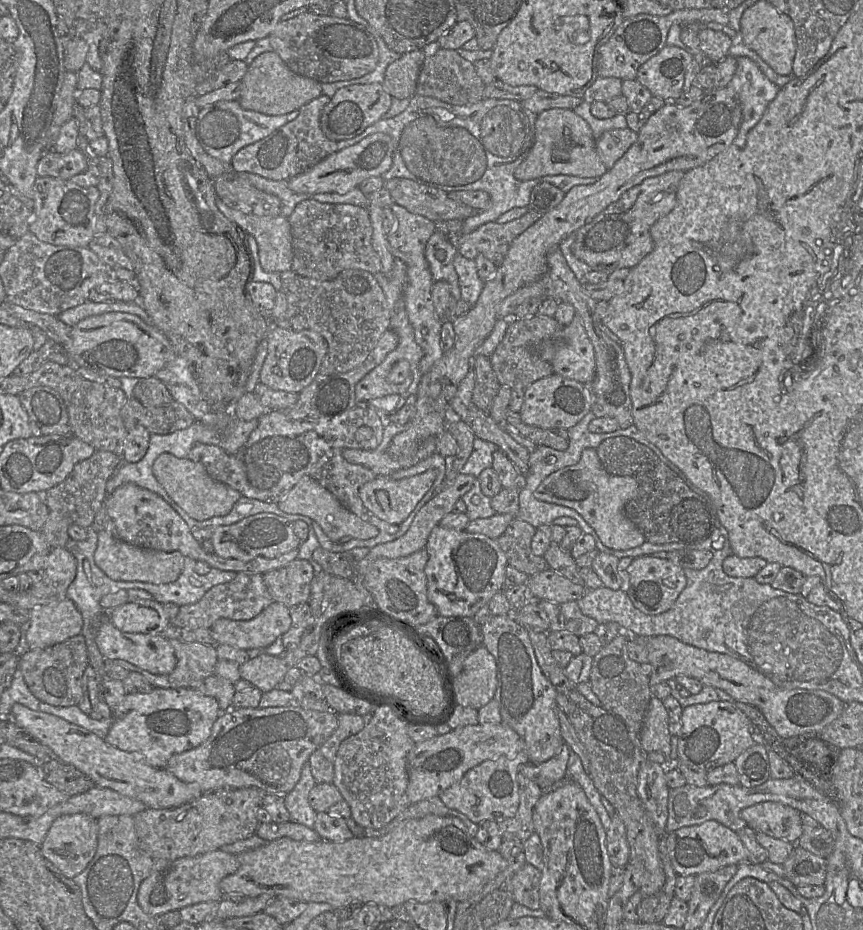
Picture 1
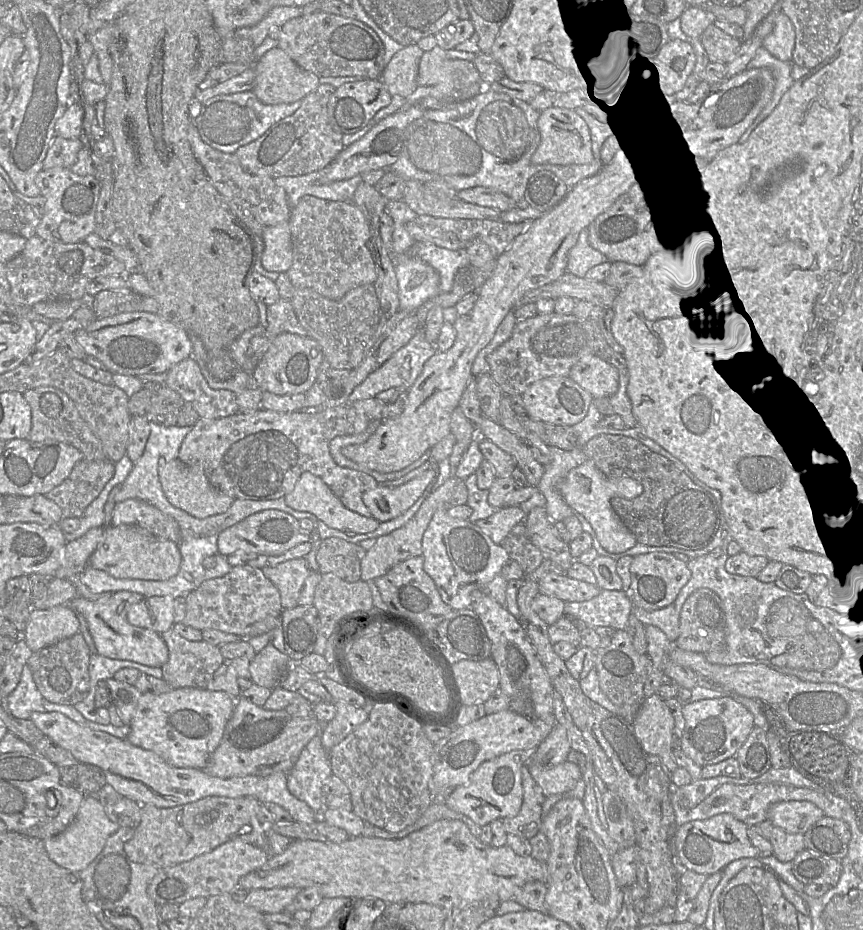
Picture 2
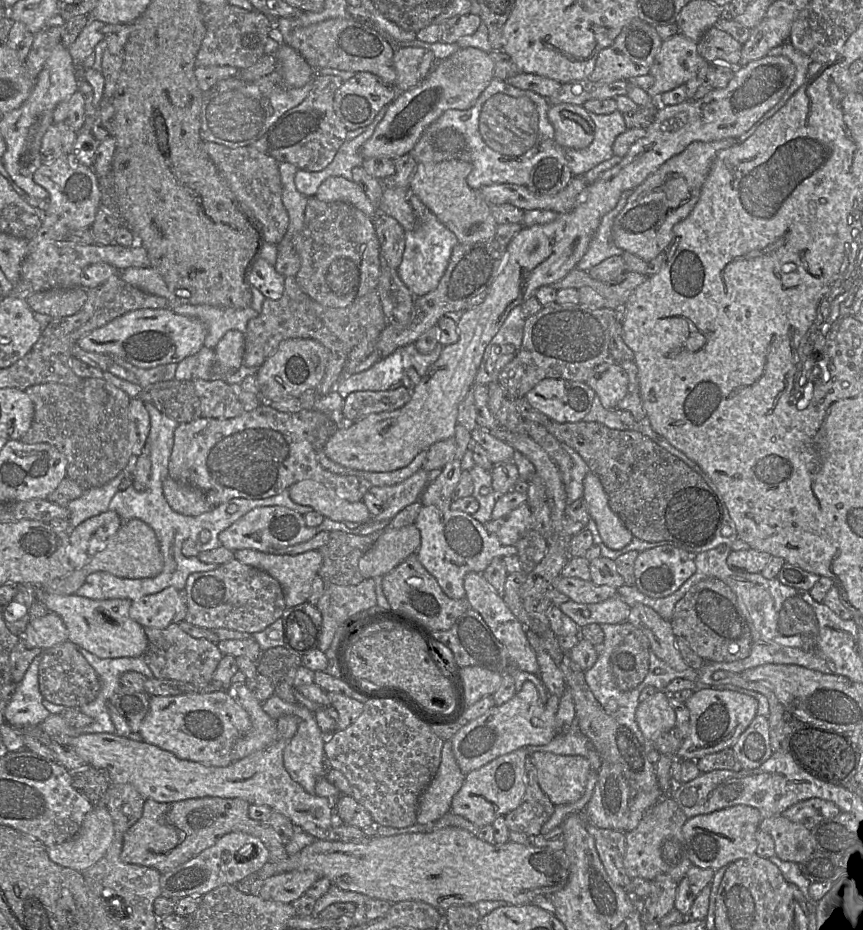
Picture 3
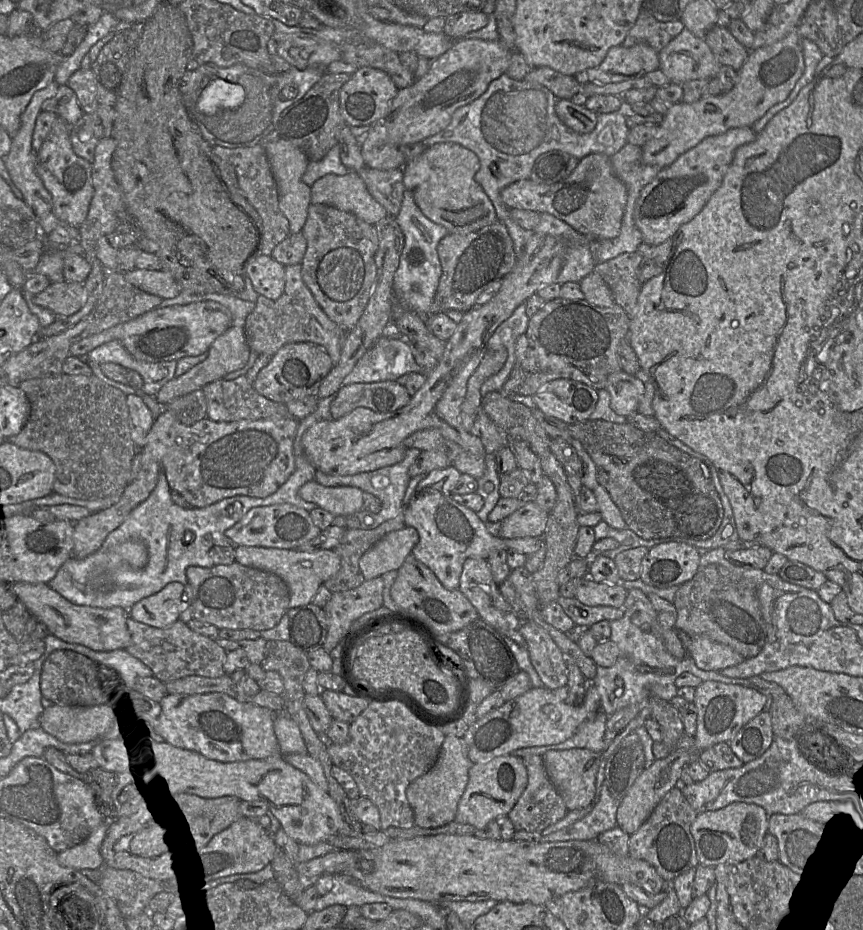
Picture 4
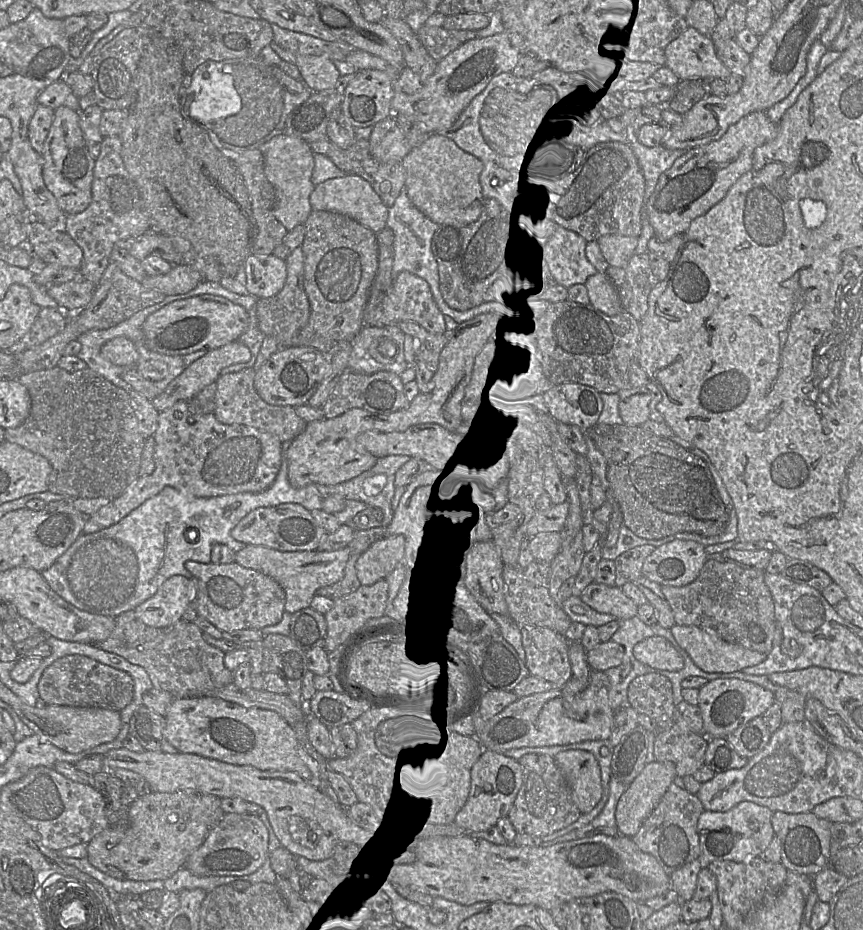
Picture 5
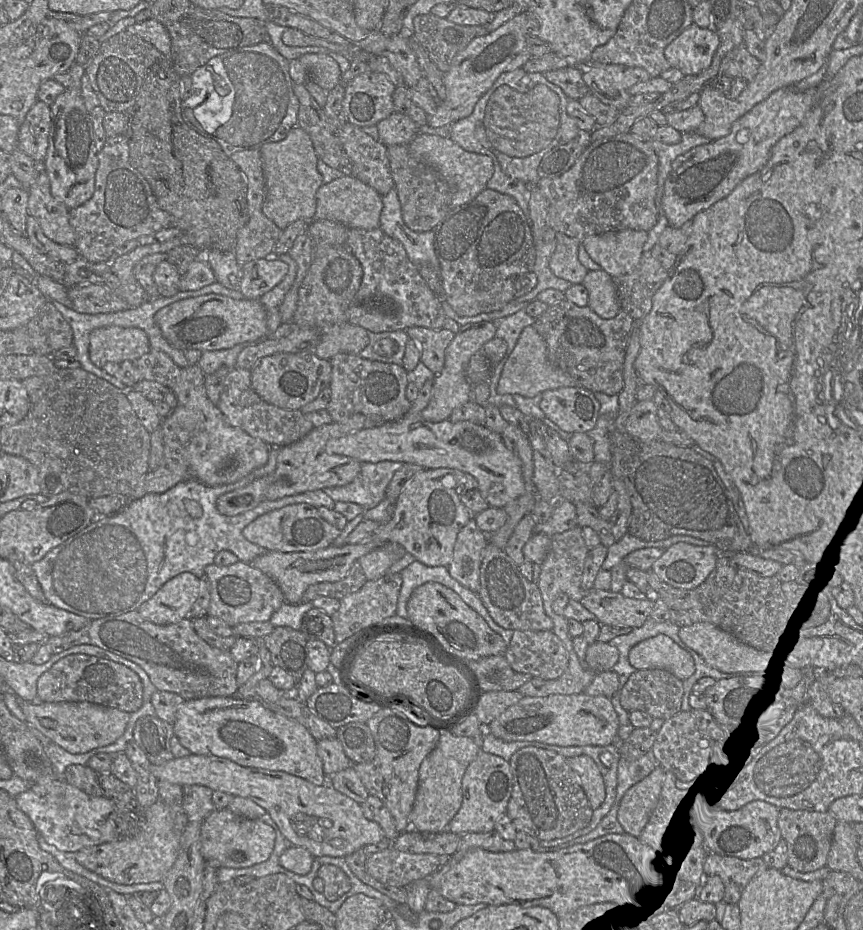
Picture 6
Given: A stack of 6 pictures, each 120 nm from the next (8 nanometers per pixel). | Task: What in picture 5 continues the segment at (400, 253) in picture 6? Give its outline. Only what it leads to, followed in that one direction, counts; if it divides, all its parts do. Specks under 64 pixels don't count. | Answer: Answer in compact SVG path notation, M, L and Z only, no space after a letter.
M402 271L396 276L392 286L378 306L369 304L368 301L364 310L364 324L369 326L398 325L403 321L416 322L435 334L446 331L445 315L437 307L429 284L423 278L408 271Z

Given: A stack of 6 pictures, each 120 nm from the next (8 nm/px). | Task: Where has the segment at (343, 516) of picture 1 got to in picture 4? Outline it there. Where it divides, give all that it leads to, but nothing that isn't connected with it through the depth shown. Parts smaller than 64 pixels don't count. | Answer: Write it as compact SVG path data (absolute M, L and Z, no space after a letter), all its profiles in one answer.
M316 480L306 482L299 489L299 496L316 504L334 516L352 516L363 506L363 491L357 487L327 487Z

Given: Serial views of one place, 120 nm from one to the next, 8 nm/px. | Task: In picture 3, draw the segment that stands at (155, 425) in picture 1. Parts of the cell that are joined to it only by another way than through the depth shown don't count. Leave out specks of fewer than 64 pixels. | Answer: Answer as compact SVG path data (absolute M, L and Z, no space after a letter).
M172 379L144 387L138 396L152 403L161 413L178 423L188 423L202 417L200 401L192 382Z

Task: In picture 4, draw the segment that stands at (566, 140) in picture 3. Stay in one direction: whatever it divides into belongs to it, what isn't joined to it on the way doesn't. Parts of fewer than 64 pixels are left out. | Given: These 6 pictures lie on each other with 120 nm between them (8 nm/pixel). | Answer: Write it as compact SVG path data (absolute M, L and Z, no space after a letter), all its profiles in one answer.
M581 98L571 100L560 99L555 105L555 112L561 122L571 130L587 134L593 131L597 124L597 114L583 105Z

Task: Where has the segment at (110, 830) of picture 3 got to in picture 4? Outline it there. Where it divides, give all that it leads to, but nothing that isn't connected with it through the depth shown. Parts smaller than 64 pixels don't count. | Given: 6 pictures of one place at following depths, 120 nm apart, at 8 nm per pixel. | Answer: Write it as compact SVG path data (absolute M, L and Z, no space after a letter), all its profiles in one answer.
M103 821L81 843L57 854L57 860L64 867L76 870L99 869L104 866L100 849L108 830L109 821Z

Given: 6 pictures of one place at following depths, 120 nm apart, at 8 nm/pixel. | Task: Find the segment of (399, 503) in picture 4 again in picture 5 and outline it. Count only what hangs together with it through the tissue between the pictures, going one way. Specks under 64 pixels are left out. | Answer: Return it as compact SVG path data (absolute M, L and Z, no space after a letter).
M390 455L378 458L376 464L371 469L351 480L334 485L316 485L323 498L330 495L341 495L346 499L363 501L368 505L366 509L359 512L360 524L357 525L357 529L365 530L379 526L387 527L392 521L394 511L406 489L406 487L395 486L396 472L410 459L411 457L406 455Z

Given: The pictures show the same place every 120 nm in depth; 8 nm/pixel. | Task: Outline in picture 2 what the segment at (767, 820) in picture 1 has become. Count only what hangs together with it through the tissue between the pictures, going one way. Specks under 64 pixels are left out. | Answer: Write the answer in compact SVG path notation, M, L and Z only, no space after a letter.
M804 800L778 802L767 812L767 819L773 825L791 834L805 834L823 816L820 808Z

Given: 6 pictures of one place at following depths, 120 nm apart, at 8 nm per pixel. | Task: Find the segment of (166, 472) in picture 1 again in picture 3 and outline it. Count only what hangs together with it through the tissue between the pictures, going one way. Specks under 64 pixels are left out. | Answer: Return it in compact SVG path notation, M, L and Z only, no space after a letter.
M170 477L163 481L163 494L170 507L186 516L198 516L213 509L204 493L191 485L180 483Z

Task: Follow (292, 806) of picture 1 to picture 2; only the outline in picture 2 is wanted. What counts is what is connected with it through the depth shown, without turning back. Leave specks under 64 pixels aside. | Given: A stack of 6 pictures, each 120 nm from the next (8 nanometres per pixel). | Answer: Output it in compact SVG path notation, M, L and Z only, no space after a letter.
M321 733L307 743L287 775L289 792L322 817L327 809L323 787L329 781L332 770L329 752L321 743Z

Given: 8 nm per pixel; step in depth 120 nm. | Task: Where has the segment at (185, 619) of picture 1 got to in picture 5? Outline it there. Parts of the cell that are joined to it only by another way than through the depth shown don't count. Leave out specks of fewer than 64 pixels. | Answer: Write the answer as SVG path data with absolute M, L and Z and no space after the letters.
M187 561L186 569L197 580L198 616L205 618L225 633L242 629L260 629L279 623L285 611L286 594L273 578L237 562L208 564Z

